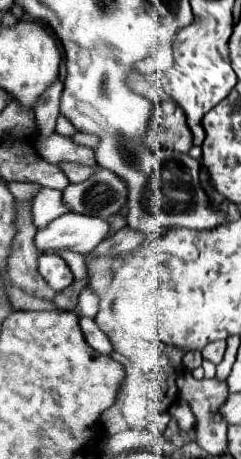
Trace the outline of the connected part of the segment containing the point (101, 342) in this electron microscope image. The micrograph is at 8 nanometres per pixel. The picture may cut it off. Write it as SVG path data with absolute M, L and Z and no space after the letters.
M81 317L79 325L81 325L81 331L83 331L83 335L85 335L85 341L87 341L97 353L101 353L101 355L109 355L109 353L111 353L111 341L109 341L107 335L95 325L93 319Z

